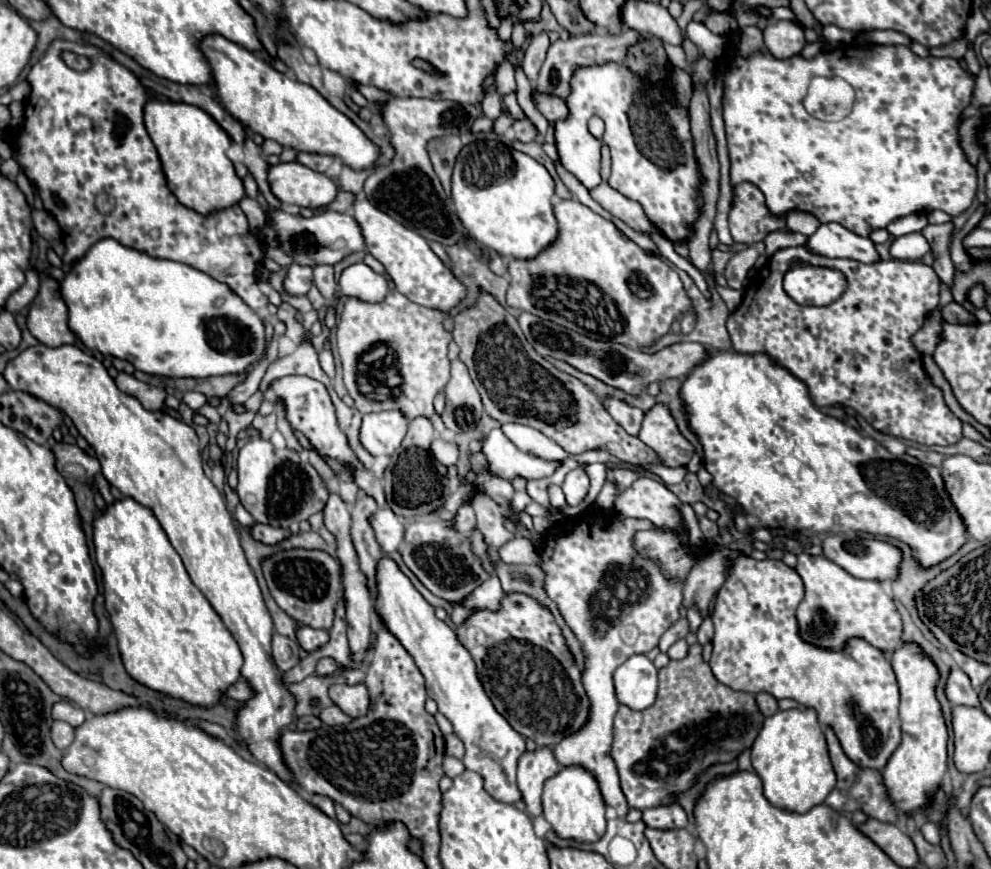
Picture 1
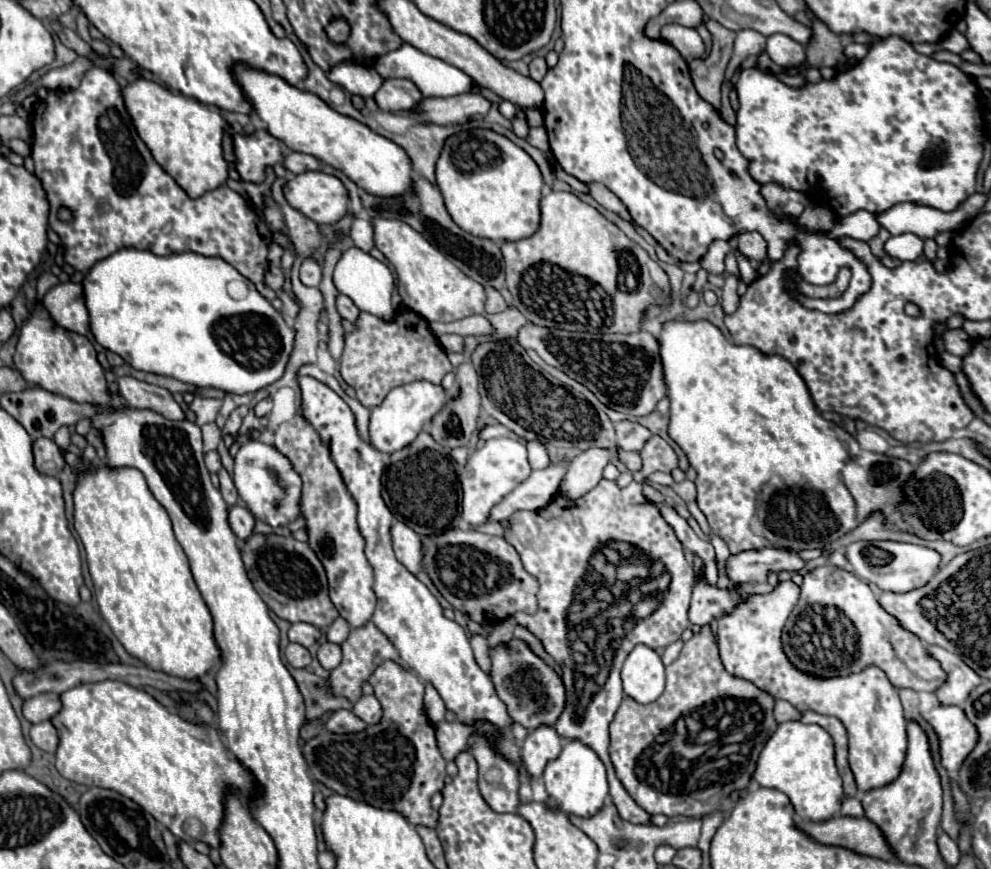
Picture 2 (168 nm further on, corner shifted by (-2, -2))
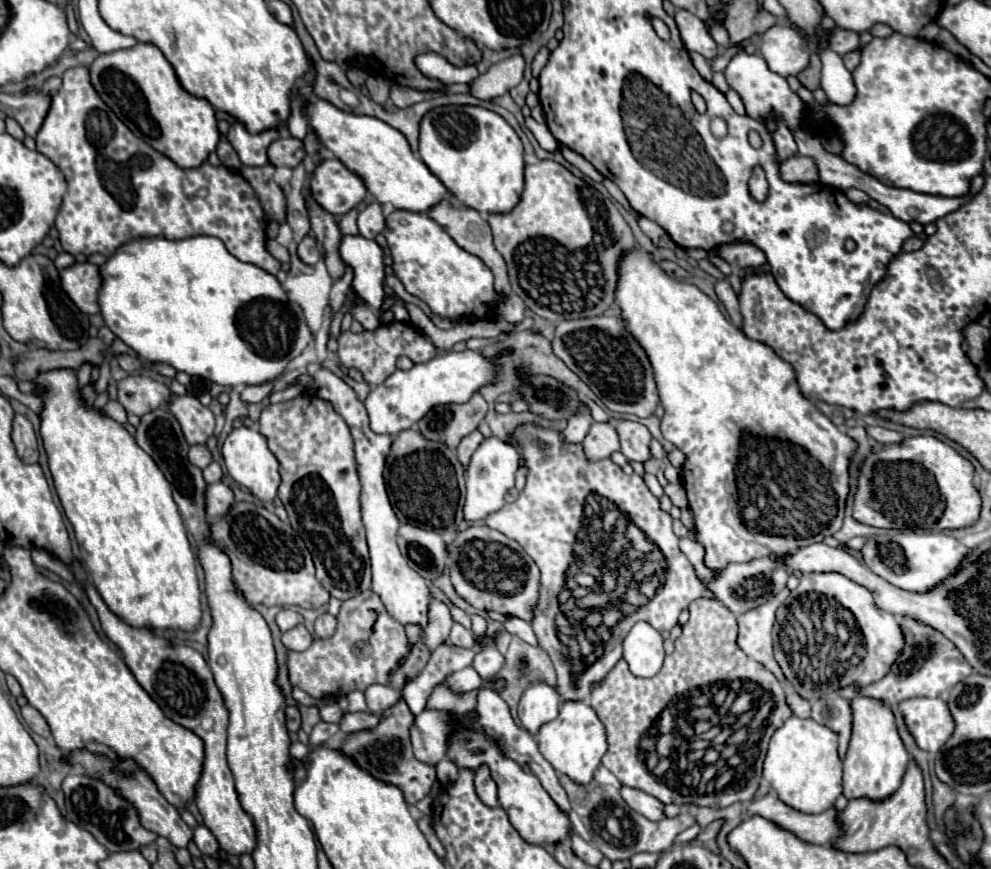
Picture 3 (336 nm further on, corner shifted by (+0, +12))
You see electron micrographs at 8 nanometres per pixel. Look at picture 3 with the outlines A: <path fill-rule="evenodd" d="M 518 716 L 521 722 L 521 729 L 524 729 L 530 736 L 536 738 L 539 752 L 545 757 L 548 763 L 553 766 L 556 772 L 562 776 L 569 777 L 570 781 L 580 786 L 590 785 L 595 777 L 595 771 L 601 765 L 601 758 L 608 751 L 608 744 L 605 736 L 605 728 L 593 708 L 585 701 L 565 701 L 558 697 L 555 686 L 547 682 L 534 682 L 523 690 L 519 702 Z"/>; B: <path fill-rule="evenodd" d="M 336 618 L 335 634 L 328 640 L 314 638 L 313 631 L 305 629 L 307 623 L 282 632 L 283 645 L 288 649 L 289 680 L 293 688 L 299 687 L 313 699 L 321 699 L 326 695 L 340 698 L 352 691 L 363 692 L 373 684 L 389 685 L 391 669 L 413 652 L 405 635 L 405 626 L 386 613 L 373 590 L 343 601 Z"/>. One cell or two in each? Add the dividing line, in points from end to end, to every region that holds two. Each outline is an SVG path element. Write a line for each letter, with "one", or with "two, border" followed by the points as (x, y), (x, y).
A: two, border (561, 701), (558, 715), (553, 720), (543, 724), (534, 736)
B: two, border (314, 638), (306, 649), (288, 651)

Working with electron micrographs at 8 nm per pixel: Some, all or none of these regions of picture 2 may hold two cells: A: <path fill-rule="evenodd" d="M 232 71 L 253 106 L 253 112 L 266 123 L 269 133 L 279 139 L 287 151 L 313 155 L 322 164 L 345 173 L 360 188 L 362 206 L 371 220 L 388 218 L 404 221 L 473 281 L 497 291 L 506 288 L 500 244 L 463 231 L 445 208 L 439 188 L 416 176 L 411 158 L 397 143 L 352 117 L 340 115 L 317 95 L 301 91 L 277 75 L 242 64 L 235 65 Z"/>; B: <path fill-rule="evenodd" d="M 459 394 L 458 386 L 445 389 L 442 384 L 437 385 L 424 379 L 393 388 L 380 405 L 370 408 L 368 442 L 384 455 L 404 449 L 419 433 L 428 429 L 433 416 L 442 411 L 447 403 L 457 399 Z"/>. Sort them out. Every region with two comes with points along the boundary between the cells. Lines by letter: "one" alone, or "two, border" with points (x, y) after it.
A: two, border (416, 176), (412, 184), (412, 190), (404, 194), (383, 197), (362, 189), (360, 190)
B: one

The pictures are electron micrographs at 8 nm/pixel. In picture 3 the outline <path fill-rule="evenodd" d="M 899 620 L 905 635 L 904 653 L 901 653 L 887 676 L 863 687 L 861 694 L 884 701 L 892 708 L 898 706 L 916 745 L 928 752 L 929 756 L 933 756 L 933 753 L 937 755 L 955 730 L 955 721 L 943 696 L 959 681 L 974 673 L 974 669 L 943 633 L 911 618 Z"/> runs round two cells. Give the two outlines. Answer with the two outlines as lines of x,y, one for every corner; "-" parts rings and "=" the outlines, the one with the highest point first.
900,618
899,620
905,635
904,653
901,653
887,676
881,681
863,687
861,694
884,701
887,706
894,708
905,699
943,697
959,681
974,673
973,667
965,656
943,633
911,618
=
942,696
914,697
898,703
909,732
922,751
939,754
955,730
955,721
947,700

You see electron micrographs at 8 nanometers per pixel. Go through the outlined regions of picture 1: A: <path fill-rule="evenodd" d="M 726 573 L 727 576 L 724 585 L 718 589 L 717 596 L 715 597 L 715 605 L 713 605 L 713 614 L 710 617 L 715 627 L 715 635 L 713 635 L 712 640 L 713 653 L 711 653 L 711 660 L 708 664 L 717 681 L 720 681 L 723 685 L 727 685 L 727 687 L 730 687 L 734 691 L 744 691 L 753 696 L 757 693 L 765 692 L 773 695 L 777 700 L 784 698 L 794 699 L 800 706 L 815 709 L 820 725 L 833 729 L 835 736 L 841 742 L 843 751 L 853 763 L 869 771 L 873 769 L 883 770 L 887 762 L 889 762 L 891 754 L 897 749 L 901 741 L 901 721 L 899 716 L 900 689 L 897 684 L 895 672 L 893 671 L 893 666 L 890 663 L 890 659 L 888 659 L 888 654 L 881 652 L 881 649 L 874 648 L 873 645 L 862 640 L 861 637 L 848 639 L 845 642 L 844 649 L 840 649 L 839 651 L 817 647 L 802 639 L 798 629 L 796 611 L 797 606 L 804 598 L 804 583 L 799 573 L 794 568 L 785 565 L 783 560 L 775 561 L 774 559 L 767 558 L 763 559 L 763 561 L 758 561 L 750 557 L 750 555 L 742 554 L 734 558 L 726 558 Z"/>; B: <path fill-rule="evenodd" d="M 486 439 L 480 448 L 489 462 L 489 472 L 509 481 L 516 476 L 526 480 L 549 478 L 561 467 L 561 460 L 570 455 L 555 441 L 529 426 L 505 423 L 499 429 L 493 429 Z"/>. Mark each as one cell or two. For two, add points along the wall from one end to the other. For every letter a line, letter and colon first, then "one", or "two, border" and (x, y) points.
A: one
B: two, border (500, 428), (520, 449), (540, 458), (560, 460)

